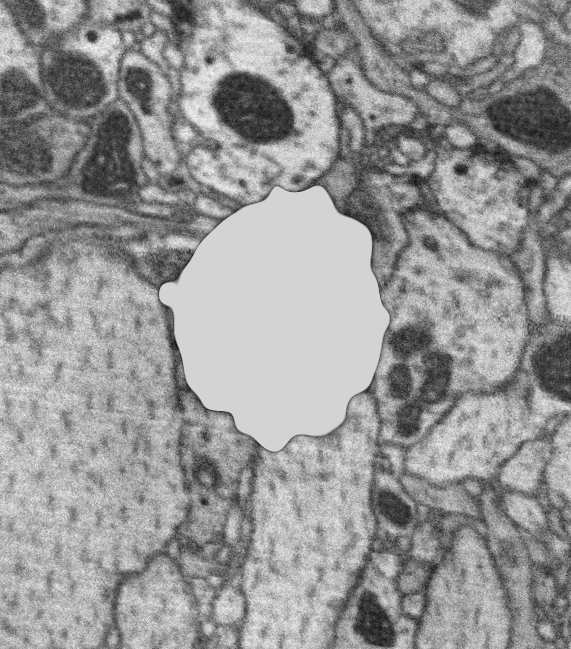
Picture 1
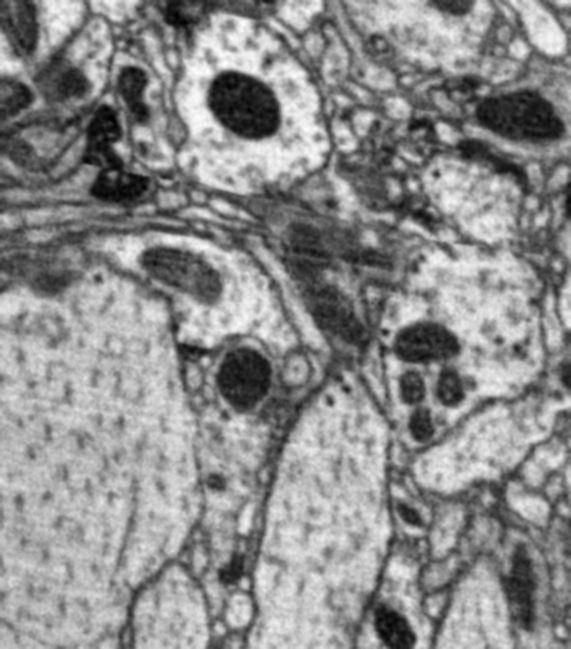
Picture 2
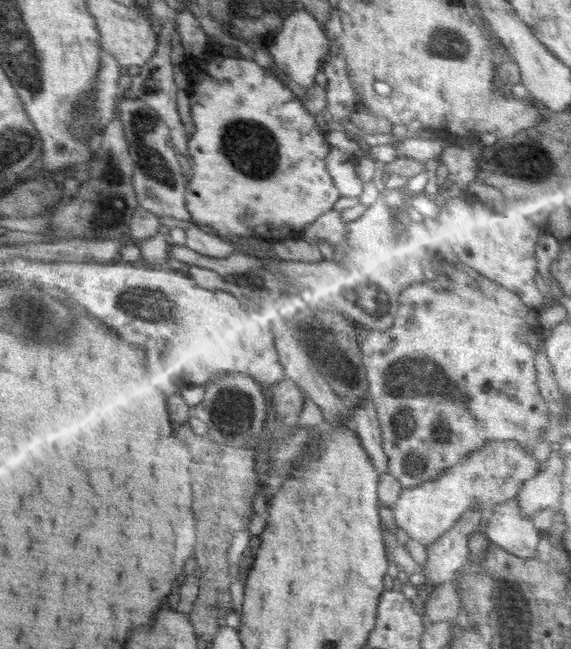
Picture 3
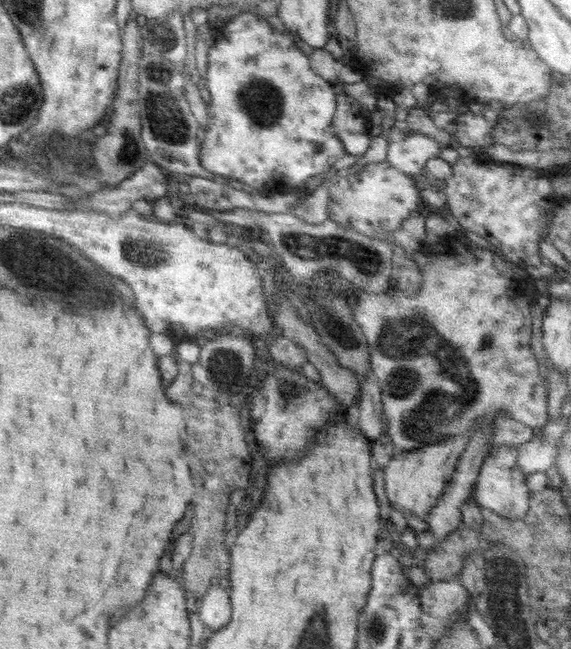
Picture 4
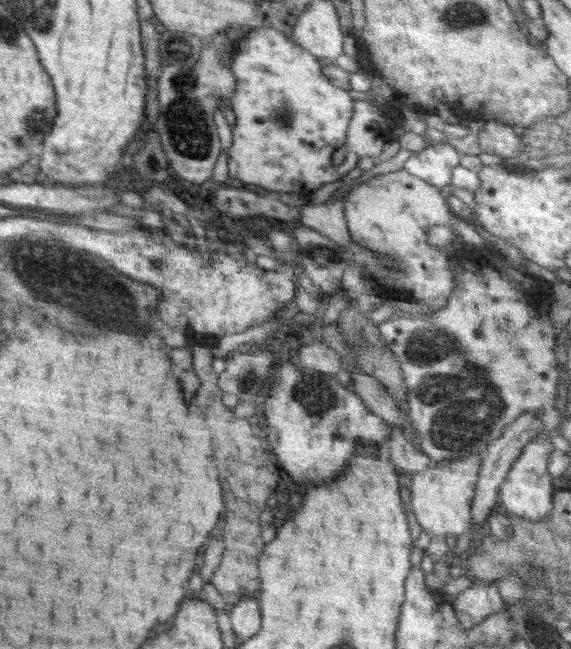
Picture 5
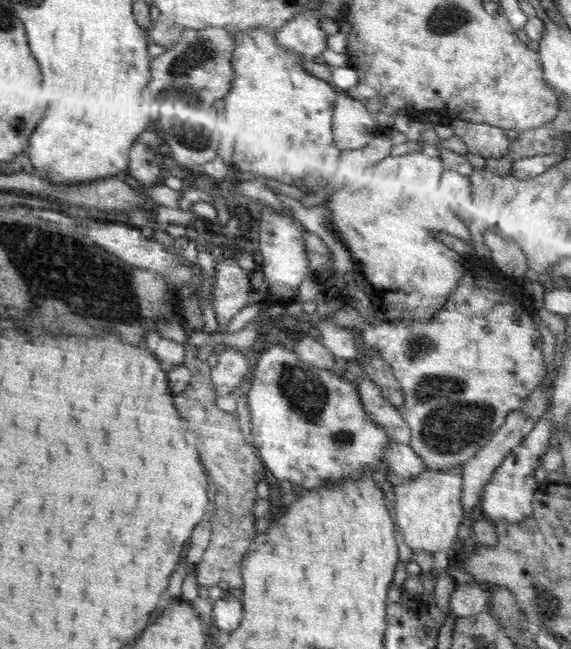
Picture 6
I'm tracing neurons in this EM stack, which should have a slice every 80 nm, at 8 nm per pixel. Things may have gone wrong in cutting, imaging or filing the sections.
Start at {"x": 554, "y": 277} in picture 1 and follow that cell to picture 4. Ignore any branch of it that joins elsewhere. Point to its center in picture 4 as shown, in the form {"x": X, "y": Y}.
{"x": 566, "y": 328}

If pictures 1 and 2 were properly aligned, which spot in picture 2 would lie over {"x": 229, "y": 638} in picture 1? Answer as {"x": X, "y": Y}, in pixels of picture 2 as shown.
{"x": 241, "y": 640}

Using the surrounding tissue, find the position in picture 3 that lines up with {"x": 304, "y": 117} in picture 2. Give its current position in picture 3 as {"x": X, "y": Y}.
{"x": 308, "y": 161}

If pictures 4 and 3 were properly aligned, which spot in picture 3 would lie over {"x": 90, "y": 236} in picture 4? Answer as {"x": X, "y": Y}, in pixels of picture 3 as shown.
{"x": 84, "y": 285}

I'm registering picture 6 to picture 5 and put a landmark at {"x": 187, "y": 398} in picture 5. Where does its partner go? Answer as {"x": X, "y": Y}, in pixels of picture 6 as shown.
{"x": 176, "y": 390}

